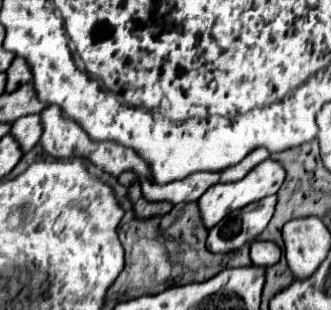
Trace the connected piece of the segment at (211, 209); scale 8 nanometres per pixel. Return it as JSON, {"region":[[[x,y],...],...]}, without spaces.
{"region":[[[265,160],[261,162],[257,168],[251,170],[251,174],[247,174],[243,180],[239,182],[231,182],[231,184],[215,184],[211,186],[201,198],[199,198],[199,212],[201,212],[201,220],[203,220],[203,226],[205,228],[213,228],[223,216],[227,216],[229,212],[233,210],[239,210],[239,208],[245,208],[247,204],[251,202],[259,202],[261,198],[265,196],[271,196],[271,194],[277,194],[277,190],[281,188],[285,180],[285,172],[283,172],[283,166],[279,166],[279,162],[273,162],[273,160]]]}

